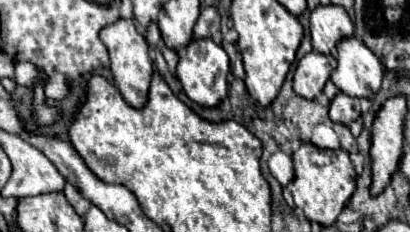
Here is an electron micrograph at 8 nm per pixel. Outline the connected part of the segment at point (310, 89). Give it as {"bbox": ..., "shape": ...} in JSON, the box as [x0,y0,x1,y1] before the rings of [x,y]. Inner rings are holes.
{"bbox":[294,50,332,98],"shape":[[[318,50],[308,52],[304,58],[298,60],[298,66],[294,70],[294,92],[302,98],[316,98],[330,78],[332,70],[332,54],[322,54]]]}

